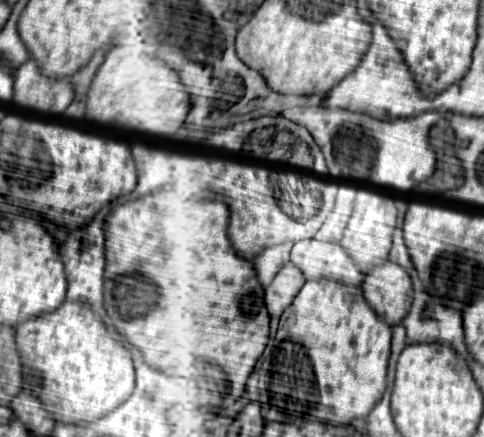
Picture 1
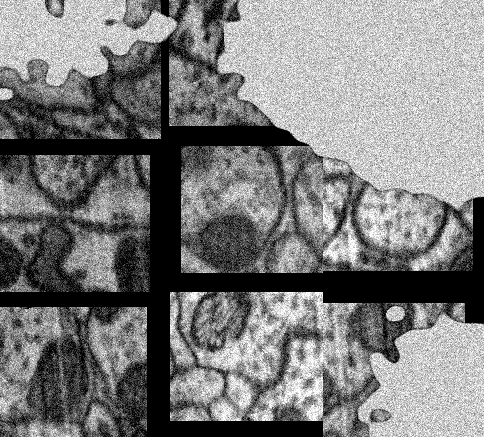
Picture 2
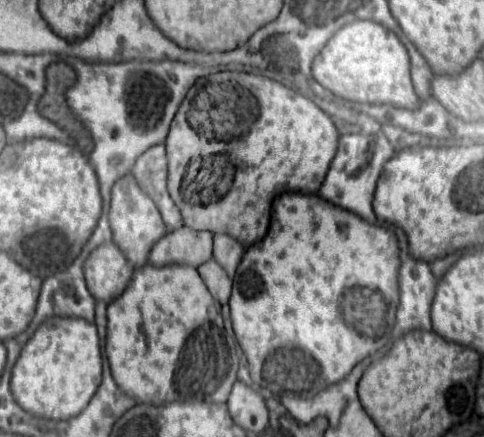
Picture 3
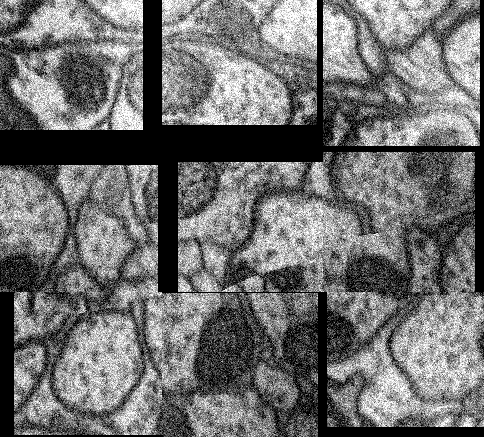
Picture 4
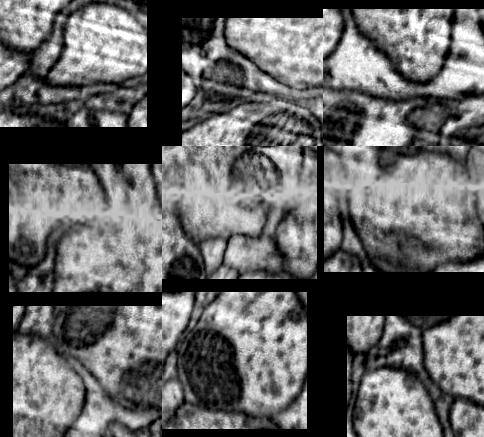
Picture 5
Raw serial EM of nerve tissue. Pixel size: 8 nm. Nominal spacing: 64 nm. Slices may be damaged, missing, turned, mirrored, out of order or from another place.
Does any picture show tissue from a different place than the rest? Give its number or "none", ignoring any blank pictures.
none

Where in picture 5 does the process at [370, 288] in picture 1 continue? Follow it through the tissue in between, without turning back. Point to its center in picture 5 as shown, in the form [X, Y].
[360, 324]

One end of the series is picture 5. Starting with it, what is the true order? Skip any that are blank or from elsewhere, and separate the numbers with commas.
5, 4, 3, 2, 1

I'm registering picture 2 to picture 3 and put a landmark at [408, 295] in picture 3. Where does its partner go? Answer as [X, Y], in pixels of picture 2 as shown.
[422, 314]

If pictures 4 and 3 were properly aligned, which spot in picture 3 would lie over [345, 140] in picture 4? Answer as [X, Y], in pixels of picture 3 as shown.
[385, 167]

